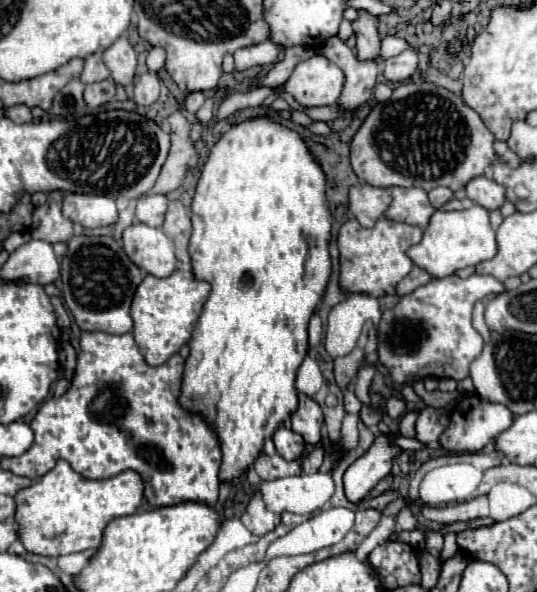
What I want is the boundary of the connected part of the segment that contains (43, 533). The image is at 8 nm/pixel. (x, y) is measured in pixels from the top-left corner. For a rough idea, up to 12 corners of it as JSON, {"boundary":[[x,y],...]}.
{"boundary":[[66,460],[16,494],[28,552],[98,548],[134,514],[134,470],[86,480]]}

